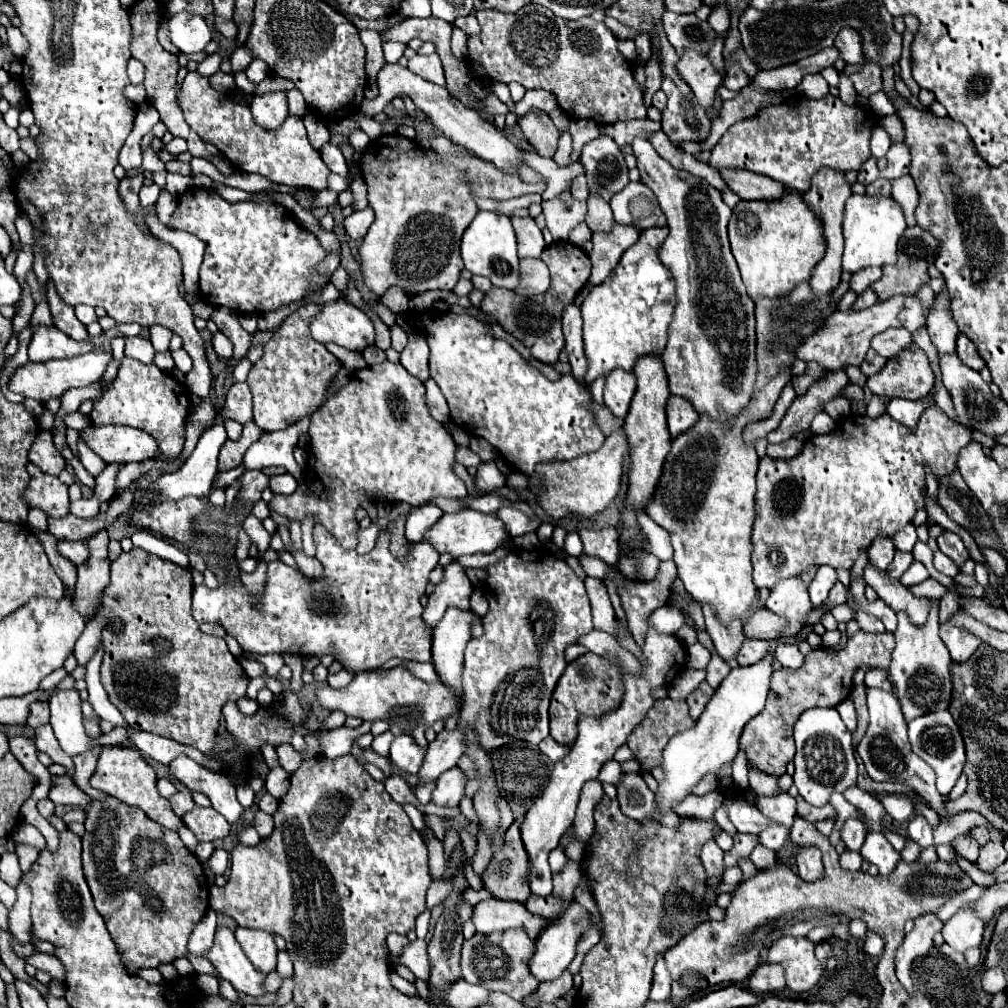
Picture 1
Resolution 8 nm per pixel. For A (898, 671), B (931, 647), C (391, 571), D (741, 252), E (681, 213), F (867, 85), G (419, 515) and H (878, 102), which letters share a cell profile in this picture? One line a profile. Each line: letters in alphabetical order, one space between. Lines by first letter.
A B
C
D
E
F
G
H

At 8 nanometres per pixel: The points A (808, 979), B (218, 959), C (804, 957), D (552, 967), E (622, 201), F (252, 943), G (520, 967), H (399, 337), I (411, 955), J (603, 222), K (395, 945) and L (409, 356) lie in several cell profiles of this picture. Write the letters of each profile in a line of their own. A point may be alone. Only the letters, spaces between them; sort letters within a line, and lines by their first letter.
A C
B
D
E
F
G
H
I
J
K
L

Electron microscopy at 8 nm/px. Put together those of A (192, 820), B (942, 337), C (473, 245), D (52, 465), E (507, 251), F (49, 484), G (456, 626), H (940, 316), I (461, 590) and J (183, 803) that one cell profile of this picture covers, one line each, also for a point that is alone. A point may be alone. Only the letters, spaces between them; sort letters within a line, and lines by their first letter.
A
B H
C E
D
F
G
I
J

